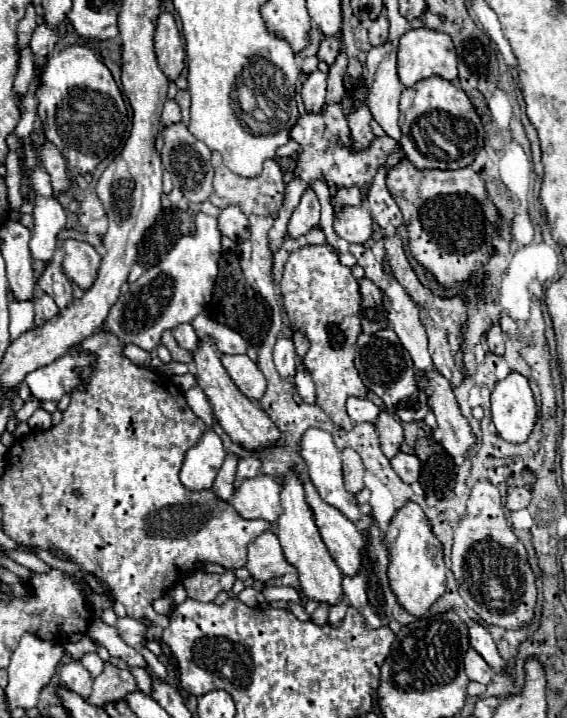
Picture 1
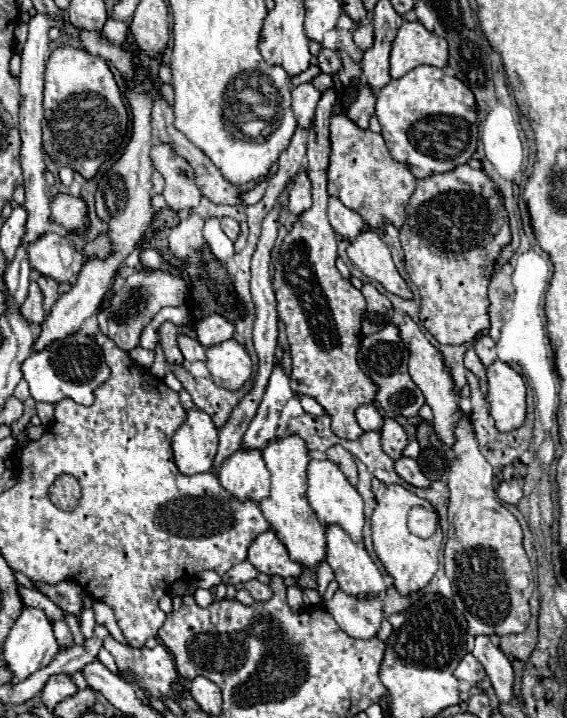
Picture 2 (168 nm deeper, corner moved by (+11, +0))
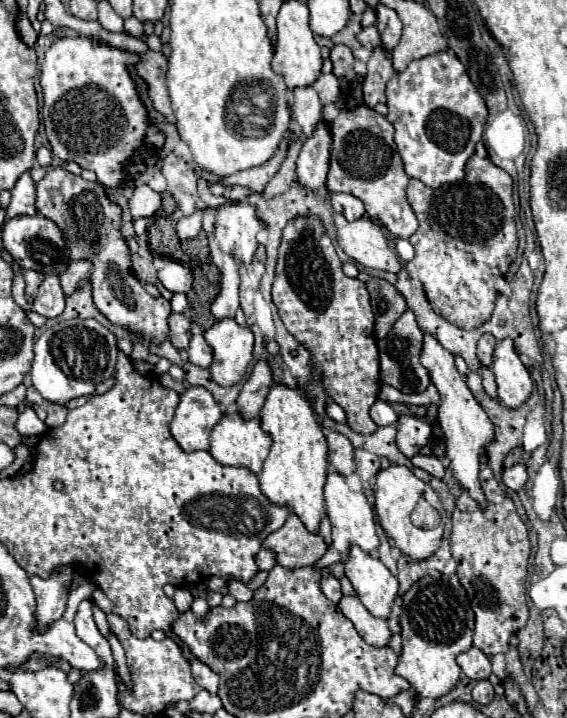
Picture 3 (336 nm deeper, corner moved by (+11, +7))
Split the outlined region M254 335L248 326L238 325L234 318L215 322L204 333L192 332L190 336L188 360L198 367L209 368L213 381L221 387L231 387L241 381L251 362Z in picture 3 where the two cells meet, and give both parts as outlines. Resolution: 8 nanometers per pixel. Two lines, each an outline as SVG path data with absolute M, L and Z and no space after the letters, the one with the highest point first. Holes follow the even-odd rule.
M234 318L222 319L203 333L213 351L210 373L221 387L241 381L251 362L254 335L248 326L238 325Z
M192 332L187 352L187 359L190 360L190 363L198 367L210 368L213 351L205 341L203 333Z

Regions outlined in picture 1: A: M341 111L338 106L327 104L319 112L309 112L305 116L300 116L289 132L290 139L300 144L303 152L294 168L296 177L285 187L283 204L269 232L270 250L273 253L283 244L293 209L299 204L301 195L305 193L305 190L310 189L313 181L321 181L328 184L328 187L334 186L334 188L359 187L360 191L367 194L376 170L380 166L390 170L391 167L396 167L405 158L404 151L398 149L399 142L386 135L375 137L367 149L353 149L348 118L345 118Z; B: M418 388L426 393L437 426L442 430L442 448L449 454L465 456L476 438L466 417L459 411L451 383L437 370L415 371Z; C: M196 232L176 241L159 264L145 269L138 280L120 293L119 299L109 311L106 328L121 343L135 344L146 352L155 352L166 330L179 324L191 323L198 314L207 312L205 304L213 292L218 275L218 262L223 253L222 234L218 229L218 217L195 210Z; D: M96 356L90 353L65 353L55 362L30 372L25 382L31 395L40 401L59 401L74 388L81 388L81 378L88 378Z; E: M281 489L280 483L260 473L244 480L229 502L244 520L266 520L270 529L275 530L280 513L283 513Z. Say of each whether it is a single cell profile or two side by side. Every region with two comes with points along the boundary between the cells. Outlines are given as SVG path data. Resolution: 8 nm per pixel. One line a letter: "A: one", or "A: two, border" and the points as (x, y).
A: one
B: one
C: one
D: one
E: one

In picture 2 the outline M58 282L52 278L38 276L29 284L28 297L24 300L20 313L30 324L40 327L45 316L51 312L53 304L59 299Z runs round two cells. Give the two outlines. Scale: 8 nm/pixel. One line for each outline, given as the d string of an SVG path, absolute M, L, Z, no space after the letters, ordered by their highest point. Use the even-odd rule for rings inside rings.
M41 277L37 278L39 287L43 294L43 309L45 314L51 312L53 304L59 299L58 282L55 282L52 278Z
M33 277L31 279L28 289L28 297L24 300L19 309L22 317L30 324L35 326L34 322L36 322L36 327L40 327L41 324L43 324L47 314L45 314L43 309L43 294L36 278Z

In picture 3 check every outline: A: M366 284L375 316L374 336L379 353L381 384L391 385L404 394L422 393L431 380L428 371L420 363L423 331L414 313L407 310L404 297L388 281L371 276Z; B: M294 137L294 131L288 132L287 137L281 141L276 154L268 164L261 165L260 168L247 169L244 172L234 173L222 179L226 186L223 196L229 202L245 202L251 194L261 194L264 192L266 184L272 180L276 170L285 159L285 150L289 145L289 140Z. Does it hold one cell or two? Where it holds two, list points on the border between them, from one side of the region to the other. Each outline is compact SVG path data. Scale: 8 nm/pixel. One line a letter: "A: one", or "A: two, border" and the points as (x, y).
A: two, border (407, 310), (393, 323), (383, 337), (375, 338)
B: two, border (226, 186), (241, 185), (251, 193)

